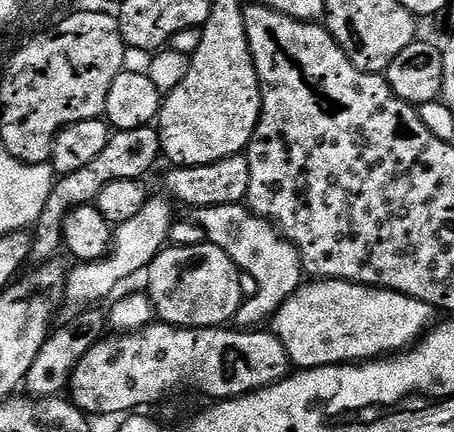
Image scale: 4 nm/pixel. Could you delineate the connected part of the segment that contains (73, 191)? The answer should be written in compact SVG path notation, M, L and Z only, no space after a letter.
M154 126L114 132L109 138L108 145L91 163L54 182L51 195L47 197L44 208L66 207L72 211L76 207L88 206L96 202L104 187L112 182L144 178L144 174L154 168L161 154L161 134Z

